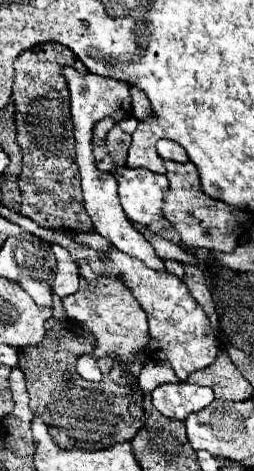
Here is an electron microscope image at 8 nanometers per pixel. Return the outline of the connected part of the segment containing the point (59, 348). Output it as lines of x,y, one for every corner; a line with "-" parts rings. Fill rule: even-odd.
53,318
47,320
45,328
47,328
47,334
37,346
28,346
19,351
19,368
23,370
25,380
27,380
31,410
41,414
41,418
45,420
45,424
49,428
57,428
57,430
49,430
51,438
57,442
57,446
63,450
69,450
69,448
71,450
105,450
117,442
131,440
139,432
141,424
133,422
133,418
129,416
129,404
143,402
143,394
137,386
129,386
127,382
117,384
109,378
109,372
117,358
111,356
99,358
99,368
103,372
103,378
101,378
101,382
87,382
81,376
77,376
75,364
81,356
91,354
95,350
95,338
85,336
81,326
77,326
77,324
73,324
73,328
69,328
67,324
61,324

